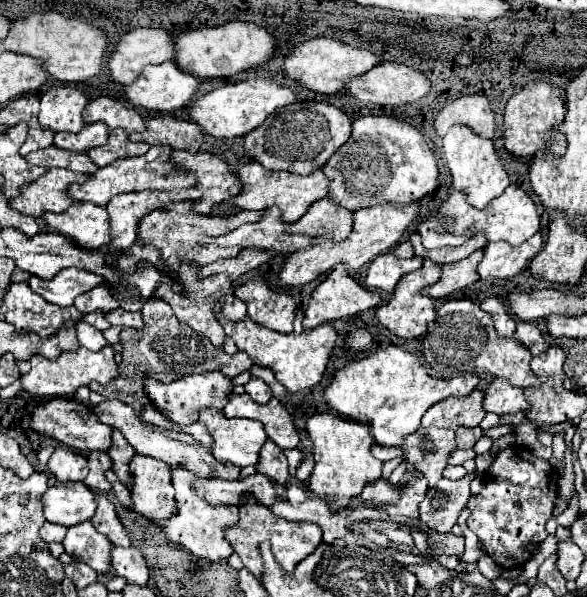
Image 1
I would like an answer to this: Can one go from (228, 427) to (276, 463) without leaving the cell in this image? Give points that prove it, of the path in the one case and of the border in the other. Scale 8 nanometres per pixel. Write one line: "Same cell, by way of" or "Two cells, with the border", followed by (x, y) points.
Two cells, with the border (255, 466), (258, 463), (258, 460), (260, 459), (260, 452), (262, 446), (267, 442), (268, 439)

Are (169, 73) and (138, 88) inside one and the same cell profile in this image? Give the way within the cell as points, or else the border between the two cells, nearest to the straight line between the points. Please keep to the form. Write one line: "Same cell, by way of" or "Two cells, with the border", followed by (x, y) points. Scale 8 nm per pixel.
Same cell, by way of (169, 70), (159, 75)

